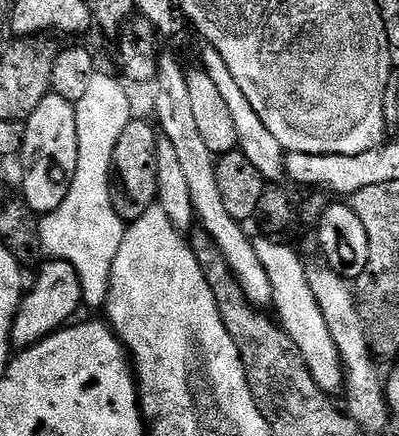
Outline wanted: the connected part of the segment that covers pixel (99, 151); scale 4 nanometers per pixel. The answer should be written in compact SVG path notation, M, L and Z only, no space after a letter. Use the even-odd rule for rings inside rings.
M98 72L92 84L88 84L82 99L74 103L78 145L76 176L72 176L72 188L68 188L64 204L45 215L38 228L43 251L50 258L59 258L76 268L76 276L80 276L82 301L87 307L105 307L110 291L112 264L126 235L127 223L116 212L110 195L113 152L124 128L128 127L132 119L130 94L125 88L121 77L113 78L110 74Z

